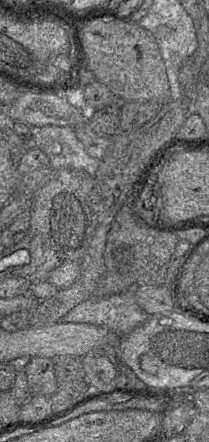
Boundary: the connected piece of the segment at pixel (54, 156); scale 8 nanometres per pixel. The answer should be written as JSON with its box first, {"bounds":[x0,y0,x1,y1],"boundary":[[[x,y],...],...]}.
{"bounds":[31,125,100,176],"boundary":[[[45,125],[31,128],[37,148],[45,153],[54,170],[78,169],[95,176],[100,160],[86,153],[74,127]]]}

